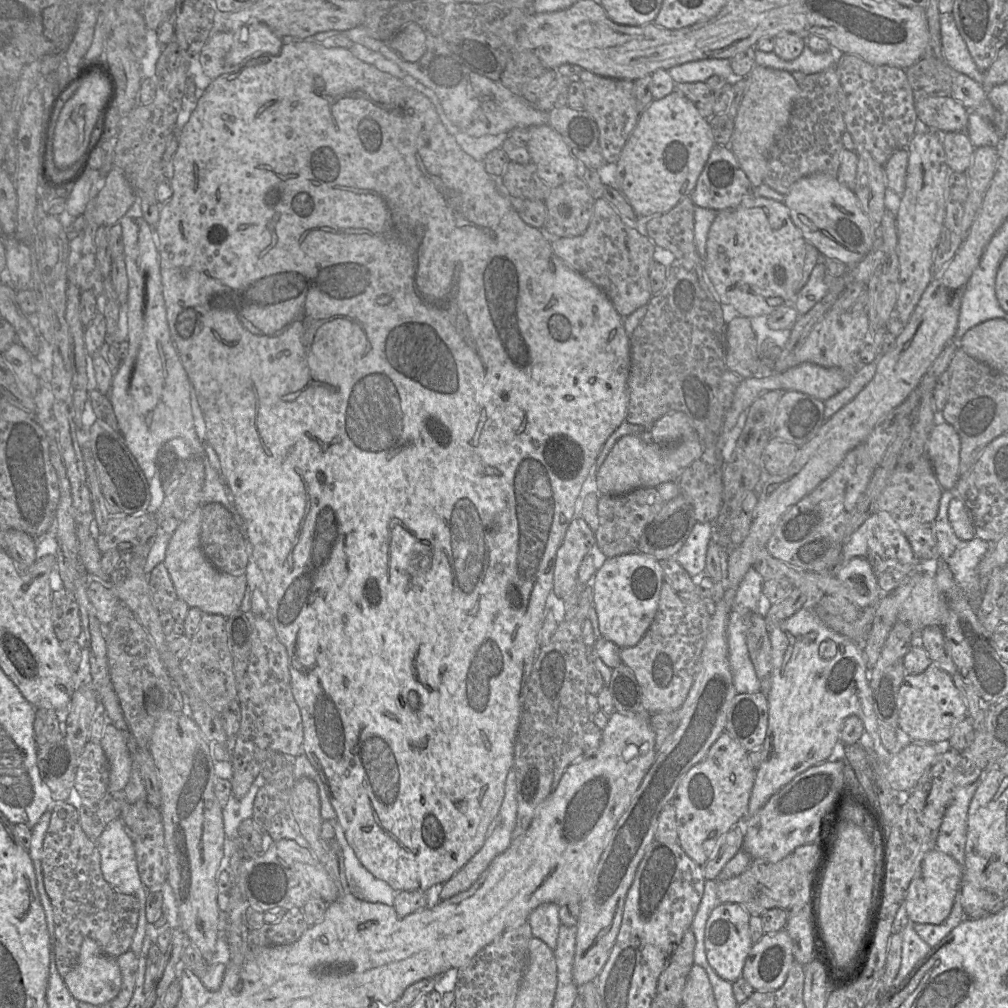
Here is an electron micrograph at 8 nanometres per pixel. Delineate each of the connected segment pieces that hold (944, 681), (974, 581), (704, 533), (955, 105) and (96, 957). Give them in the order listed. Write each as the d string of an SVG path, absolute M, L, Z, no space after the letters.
M936 663L920 674L906 674L899 690L900 728L912 743L935 744L949 742L955 726L968 716L966 703L952 676Z
M955 488L953 490L943 490L939 501L938 515L933 523L937 540L937 554L939 559L948 564L956 582L964 591L975 609L978 610L984 594L981 588L981 579L979 578L978 567L993 543L989 543L977 537L969 541L964 541L955 535L948 517L950 501L954 497L957 497Z
M697 522L675 559L693 578L706 572L706 555L712 538L713 524Z
M952 95L917 96L915 110L921 127L932 129L940 134L966 130L969 111Z
M83 940L75 966L63 978L76 1001L97 1006L118 995L122 974L116 958L105 954L94 940Z

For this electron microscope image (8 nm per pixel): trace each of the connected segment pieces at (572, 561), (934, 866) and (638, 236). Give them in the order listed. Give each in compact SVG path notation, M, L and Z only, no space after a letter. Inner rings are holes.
M573 518L556 553L552 592L560 599L573 589L584 557L596 544L594 532L583 518Z
M934 848L921 862L917 875L907 889L904 904L910 922L939 925L949 916L963 880L963 867L950 855Z
M605 198L595 200L591 222L582 235L550 239L554 254L601 288L623 319L648 304L652 297L649 271L655 244L647 235L626 225Z

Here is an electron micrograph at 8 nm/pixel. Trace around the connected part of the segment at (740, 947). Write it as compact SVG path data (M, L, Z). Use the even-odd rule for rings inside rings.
M719 903L708 917L704 946L708 963L722 979L731 983L742 975L743 966L753 945L749 931L750 914L738 903Z

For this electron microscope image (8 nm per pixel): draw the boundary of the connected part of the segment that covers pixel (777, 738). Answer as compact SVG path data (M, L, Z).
M805 606L769 631L772 657L772 681L766 695L768 727L762 745L762 762L755 772L746 817L753 817L769 798L794 777L827 760L843 759L840 752L840 731L844 720L855 715L863 723L872 742L872 753L880 764L886 764L892 754L883 746L878 720L873 710L869 686L870 669L862 645L832 630L822 620L815 607Z

